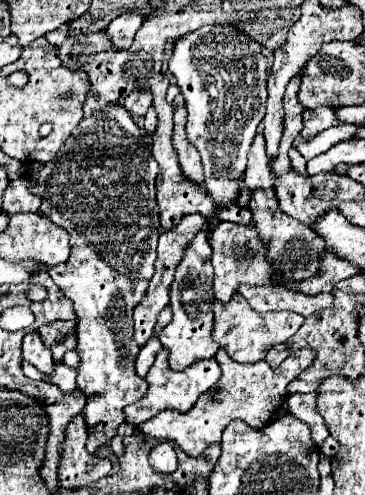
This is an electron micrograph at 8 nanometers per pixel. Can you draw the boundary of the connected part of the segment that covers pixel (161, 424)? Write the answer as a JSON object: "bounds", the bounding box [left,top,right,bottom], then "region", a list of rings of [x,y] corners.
{"bounds":[139,349,313,457],"region":[[[223,349],[217,351],[215,355],[223,375],[219,383],[201,395],[195,403],[195,407],[187,413],[177,413],[177,411],[163,411],[149,421],[141,423],[139,429],[151,437],[157,439],[167,439],[177,443],[189,457],[201,457],[209,445],[219,445],[221,435],[225,427],[233,419],[247,421],[253,429],[263,429],[267,423],[271,423],[273,415],[279,411],[279,407],[287,401],[287,385],[311,365],[313,351],[301,349],[295,355],[289,355],[277,369],[273,369],[265,359],[257,363],[237,363],[233,361]]]}

